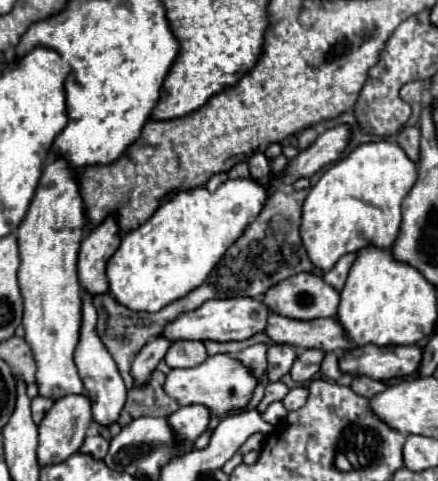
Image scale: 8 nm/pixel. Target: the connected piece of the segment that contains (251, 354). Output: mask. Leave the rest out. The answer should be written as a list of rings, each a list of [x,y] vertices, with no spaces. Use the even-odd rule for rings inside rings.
[[[255,344],[255,346],[249,346],[249,348],[241,350],[239,354],[235,354],[235,358],[239,358],[239,362],[243,362],[243,366],[251,368],[251,374],[255,374],[255,378],[261,380],[267,370],[265,352],[267,352],[265,344]]]

